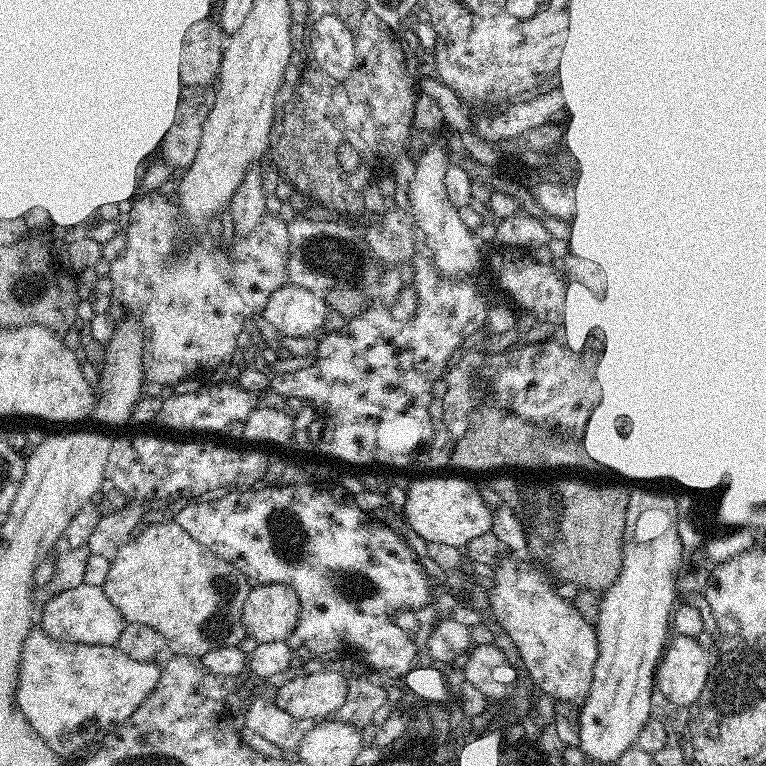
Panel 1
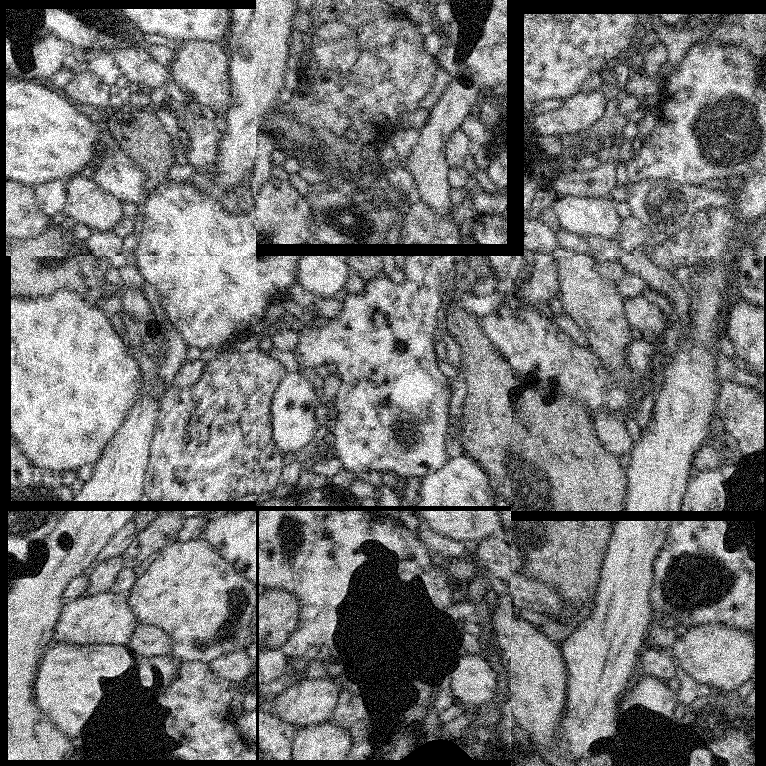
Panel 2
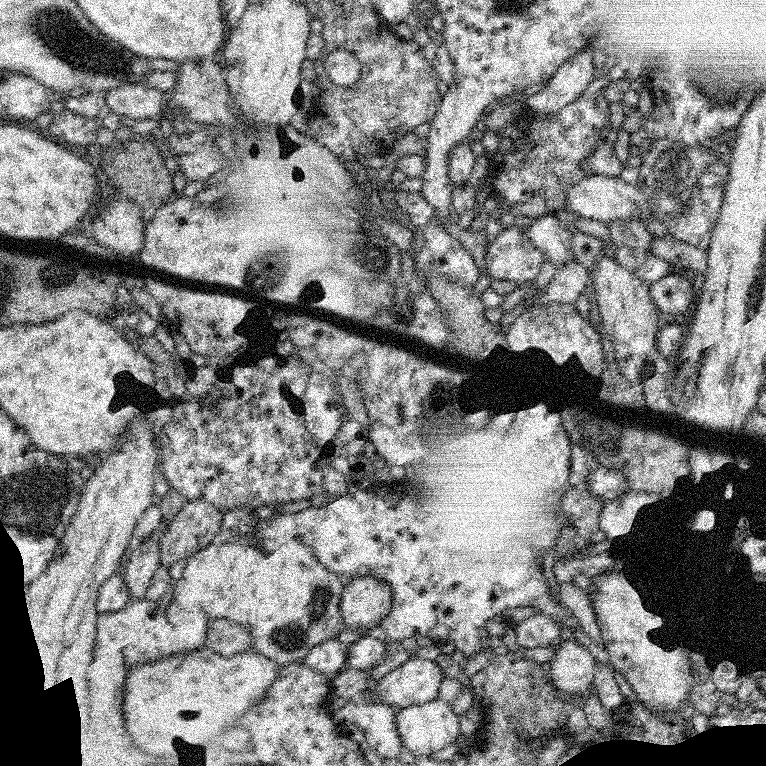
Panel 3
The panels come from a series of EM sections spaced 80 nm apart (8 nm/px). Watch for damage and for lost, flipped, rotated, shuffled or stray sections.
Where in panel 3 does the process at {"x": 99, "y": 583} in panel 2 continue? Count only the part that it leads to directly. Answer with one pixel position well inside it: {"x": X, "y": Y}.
{"x": 144, "y": 561}

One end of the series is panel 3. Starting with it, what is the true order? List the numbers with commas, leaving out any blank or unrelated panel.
3, 2, 1

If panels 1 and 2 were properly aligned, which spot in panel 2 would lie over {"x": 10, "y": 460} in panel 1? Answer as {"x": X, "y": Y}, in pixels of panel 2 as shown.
{"x": 51, "y": 494}

